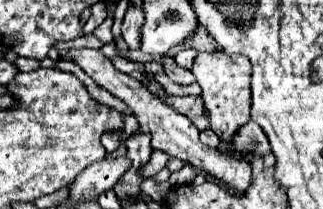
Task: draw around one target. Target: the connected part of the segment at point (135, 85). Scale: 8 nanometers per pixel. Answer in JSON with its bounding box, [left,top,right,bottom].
[59,49,253,193]

